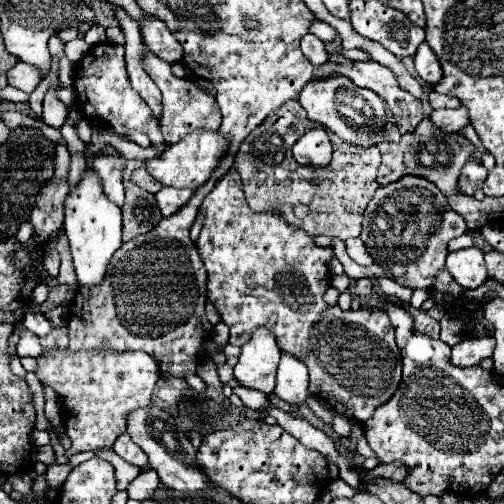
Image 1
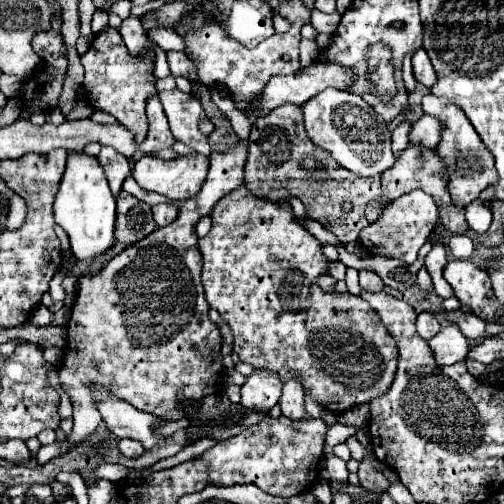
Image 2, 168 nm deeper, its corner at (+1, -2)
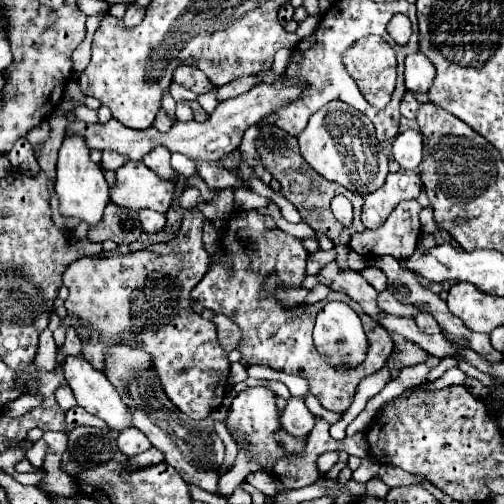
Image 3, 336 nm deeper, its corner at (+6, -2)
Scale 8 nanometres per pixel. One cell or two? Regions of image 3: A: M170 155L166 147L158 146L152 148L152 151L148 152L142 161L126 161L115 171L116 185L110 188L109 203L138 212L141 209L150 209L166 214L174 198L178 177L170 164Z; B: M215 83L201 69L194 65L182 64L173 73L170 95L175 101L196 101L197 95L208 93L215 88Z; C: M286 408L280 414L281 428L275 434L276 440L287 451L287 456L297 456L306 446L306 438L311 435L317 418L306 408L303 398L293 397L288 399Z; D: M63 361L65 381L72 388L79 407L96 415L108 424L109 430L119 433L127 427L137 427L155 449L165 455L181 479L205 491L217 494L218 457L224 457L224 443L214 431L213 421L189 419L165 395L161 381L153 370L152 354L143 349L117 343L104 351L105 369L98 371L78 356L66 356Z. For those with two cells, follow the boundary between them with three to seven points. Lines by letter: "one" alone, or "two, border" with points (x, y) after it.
A: two, border (142, 160), (162, 178), (171, 179), (176, 177)
B: two, border (173, 81), (191, 90), (196, 95)
C: two, border (280, 428), (283, 428), (294, 437), (305, 438)
D: two, border (103, 371), (107, 380), (127, 406), (133, 425)

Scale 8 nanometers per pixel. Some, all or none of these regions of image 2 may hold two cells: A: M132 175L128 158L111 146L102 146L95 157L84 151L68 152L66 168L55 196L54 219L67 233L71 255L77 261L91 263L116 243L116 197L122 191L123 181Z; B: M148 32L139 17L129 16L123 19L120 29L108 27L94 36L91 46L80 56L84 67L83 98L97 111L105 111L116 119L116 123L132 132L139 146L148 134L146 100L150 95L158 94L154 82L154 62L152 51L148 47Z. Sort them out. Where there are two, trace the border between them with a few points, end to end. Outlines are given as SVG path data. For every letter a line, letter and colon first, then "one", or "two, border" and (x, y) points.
A: two, border (96, 157), (96, 161), (105, 175), (110, 192), (115, 198)
B: two, border (118, 29), (126, 49), (132, 56), (150, 58)

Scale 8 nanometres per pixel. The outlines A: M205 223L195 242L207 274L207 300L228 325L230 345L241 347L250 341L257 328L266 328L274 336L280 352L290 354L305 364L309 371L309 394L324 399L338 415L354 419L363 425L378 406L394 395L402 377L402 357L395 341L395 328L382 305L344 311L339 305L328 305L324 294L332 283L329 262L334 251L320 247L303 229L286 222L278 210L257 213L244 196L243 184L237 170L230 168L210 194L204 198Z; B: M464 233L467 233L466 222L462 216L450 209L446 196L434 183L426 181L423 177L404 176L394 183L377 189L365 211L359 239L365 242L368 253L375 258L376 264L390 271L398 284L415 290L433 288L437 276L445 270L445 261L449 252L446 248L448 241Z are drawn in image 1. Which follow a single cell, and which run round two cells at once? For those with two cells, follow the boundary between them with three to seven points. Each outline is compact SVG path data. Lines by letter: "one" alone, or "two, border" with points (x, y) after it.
A: one
B: one

